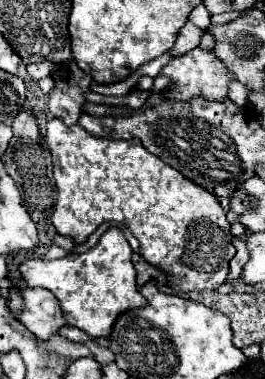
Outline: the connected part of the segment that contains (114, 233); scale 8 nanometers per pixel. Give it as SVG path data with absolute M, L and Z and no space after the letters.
M112 226L88 252L66 254L60 260L26 260L20 264L20 274L28 284L50 290L60 300L64 320L96 340L110 336L112 324L120 314L146 306L144 296L136 288L136 270L130 258L132 248L124 238L124 232L118 226Z

